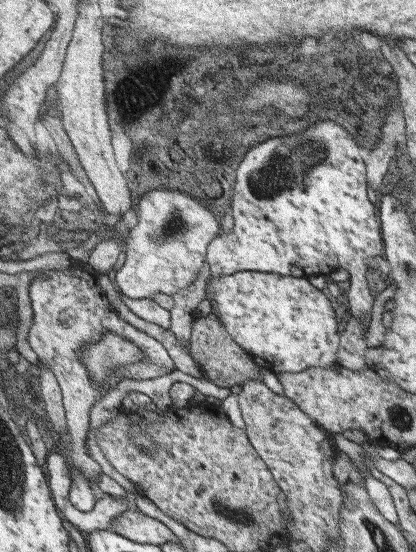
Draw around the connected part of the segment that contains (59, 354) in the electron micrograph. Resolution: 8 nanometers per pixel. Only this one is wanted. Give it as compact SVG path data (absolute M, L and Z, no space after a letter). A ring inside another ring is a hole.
M68 266L64 270L47 271L40 279L33 279L29 291L33 299L35 309L35 325L31 327L29 345L39 353L39 362L49 366L57 376L63 390L66 416L68 419L69 450L65 454L61 452L47 455L46 470L49 473L49 485L52 485L53 497L65 517L79 531L85 531L88 535L93 531L109 530L114 518L128 510L128 506L136 506L134 492L130 485L124 497L112 497L106 493L95 503L95 509L83 511L77 509L71 501L72 488L71 470L81 470L92 482L97 483L97 476L101 475L102 465L97 463L89 454L88 433L92 423L91 414L93 406L103 397L108 388L113 388L123 378L129 379L155 379L175 369L175 363L165 349L163 343L140 331L137 327L123 321L117 311L114 311L111 300L106 299L104 292L96 282L95 273L89 273L85 269ZM55 281L55 287L63 293L76 293L75 295L51 295L51 285ZM38 289L43 289L43 295L38 294ZM105 332L121 334L129 338L139 349L144 351L144 359L130 365L122 365L110 381L97 385L92 381L87 366L82 362L85 346L98 342Z

